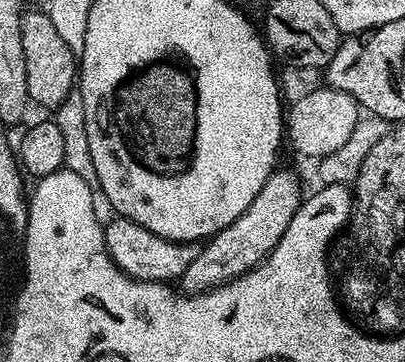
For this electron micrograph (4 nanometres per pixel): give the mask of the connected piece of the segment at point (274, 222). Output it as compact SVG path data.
M276 168L264 182L256 199L228 228L224 228L199 249L196 259L182 273L180 285L187 295L213 290L236 277L242 277L274 250L287 231L292 216L299 209L304 193L297 176L290 170Z

